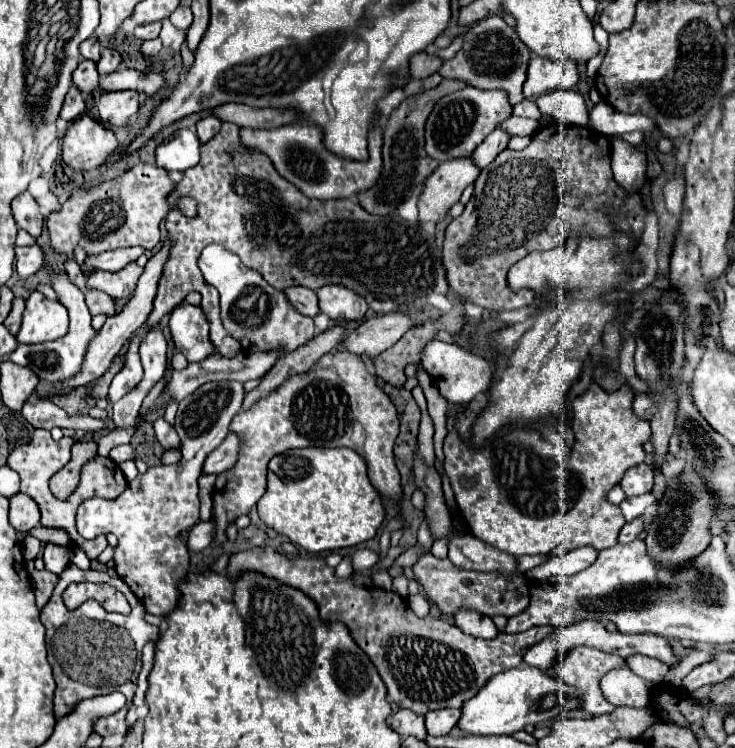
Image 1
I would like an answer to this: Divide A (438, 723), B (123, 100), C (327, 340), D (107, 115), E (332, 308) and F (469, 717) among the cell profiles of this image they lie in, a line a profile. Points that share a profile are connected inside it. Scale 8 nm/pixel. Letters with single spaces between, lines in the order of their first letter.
A
B D
C
E
F

